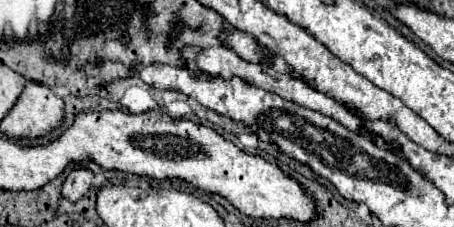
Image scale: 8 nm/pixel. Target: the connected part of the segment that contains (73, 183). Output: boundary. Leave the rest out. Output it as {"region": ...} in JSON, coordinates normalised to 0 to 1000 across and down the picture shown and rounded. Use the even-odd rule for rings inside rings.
{"region":[[[159,744],[154,771],[145,780],[141,815],[137,815],[137,868],[167,894],[176,885],[203,824],[203,753],[194,744]]]}

